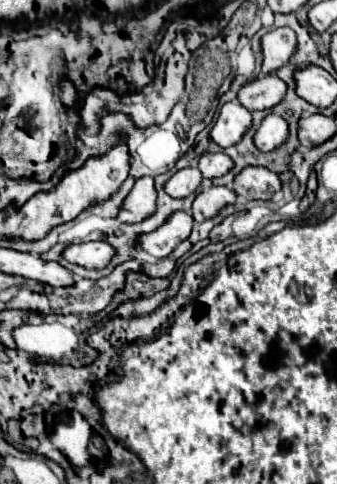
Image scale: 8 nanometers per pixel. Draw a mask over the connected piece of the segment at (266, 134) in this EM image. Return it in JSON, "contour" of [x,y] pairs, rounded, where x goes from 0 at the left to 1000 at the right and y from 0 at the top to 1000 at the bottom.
{"contour":[[[798,236],[798,240],[780,244],[774,260],[763,264],[763,273],[751,281],[751,298],[774,314],[804,314],[810,306],[822,306],[846,293],[852,277],[858,277],[852,252],[822,236]]]}

